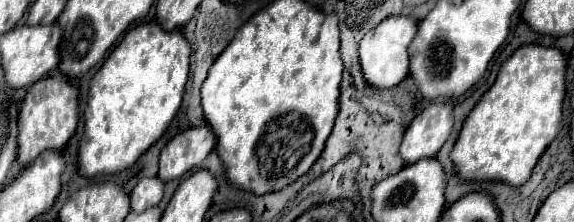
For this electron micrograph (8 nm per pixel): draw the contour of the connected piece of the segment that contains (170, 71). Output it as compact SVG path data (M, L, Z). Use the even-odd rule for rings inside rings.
M155 21L127 31L91 79L79 171L85 177L129 169L163 135L175 117L189 77L191 45L181 31L163 31Z

